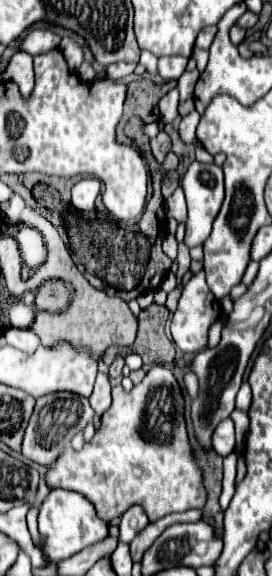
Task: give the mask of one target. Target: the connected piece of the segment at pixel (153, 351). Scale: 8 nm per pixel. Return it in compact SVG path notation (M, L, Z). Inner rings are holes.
M152 303L138 315L137 337L126 349L108 349L104 355L104 363L110 363L116 355L138 353L144 363L158 363L170 365L174 361L174 343L165 334L165 324L169 317L169 310L165 305Z

